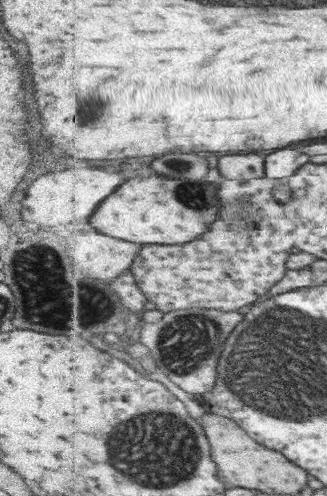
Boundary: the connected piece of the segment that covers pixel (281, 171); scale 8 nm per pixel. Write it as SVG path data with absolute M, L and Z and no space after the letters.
M276 150L265 158L266 177L281 179L294 176L310 162L310 155L298 150Z

